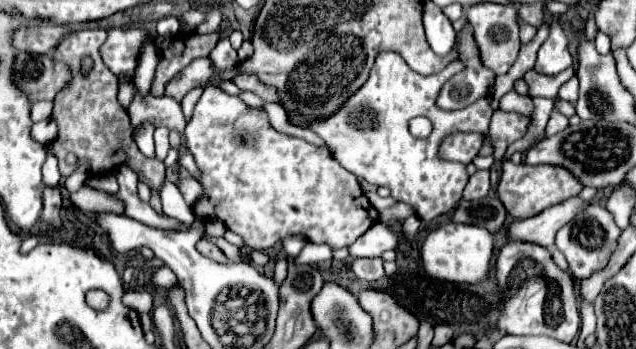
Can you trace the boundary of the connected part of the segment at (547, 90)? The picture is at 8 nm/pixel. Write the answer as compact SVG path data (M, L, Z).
M573 67L559 73L557 76L544 76L544 74L531 69L524 75L524 80L529 86L529 95L534 97L545 97L554 100L558 97L560 86L574 75Z

